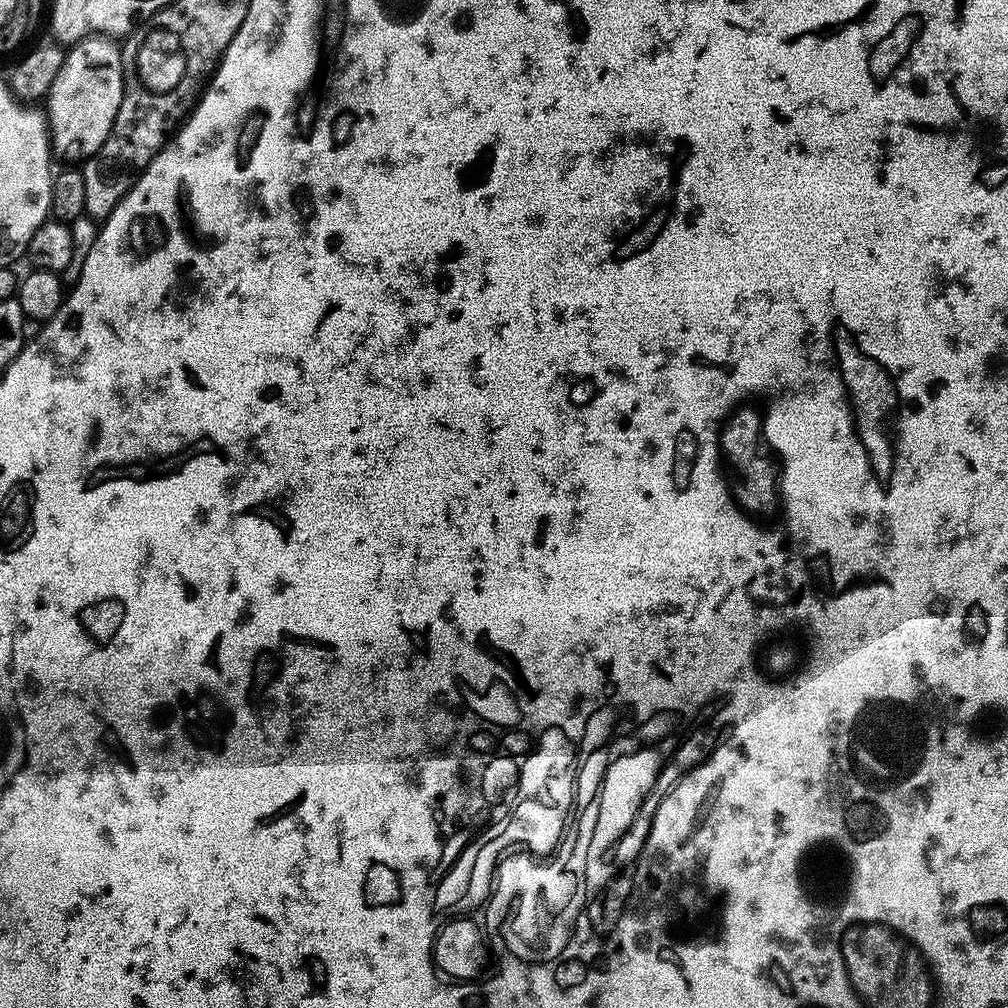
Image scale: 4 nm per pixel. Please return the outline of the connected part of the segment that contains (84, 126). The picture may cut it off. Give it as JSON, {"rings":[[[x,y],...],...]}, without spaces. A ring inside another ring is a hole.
{"rings":[[[93,34],[67,49],[62,70],[58,70],[46,97],[52,151],[59,159],[83,162],[104,145],[114,118],[118,118],[118,106],[122,106],[124,83],[124,57],[115,39]]]}

